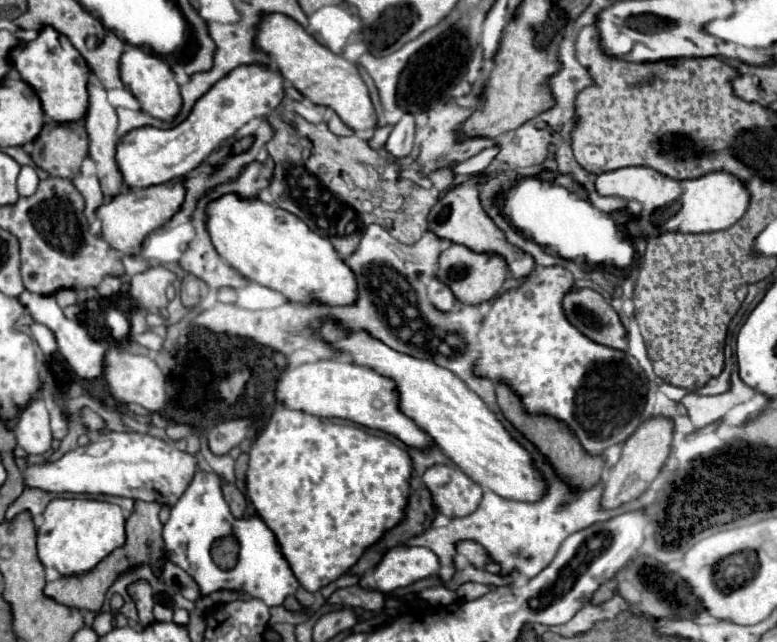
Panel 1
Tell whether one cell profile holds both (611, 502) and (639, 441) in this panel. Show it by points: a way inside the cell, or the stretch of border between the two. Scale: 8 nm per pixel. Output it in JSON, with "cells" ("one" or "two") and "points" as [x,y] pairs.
{"cells":"one","points":[[611,499]]}

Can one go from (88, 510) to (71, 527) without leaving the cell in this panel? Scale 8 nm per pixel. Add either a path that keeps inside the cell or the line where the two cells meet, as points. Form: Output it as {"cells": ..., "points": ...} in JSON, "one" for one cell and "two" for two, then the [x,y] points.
{"cells":"one","points":[[79,516]]}

